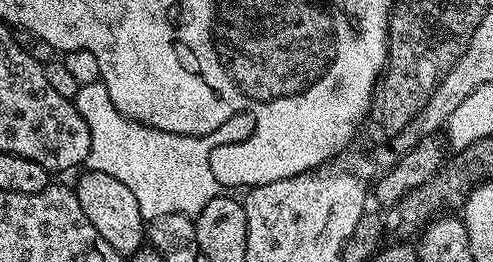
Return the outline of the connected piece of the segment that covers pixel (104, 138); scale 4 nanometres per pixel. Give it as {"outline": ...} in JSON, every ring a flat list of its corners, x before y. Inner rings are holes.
{"outline":[[100,80,80,84,73,100,91,136,86,168,121,179,121,183,133,191,145,219,178,213,194,218,209,199,220,196,221,186,211,166,213,145,207,137,166,133,121,115]]}

